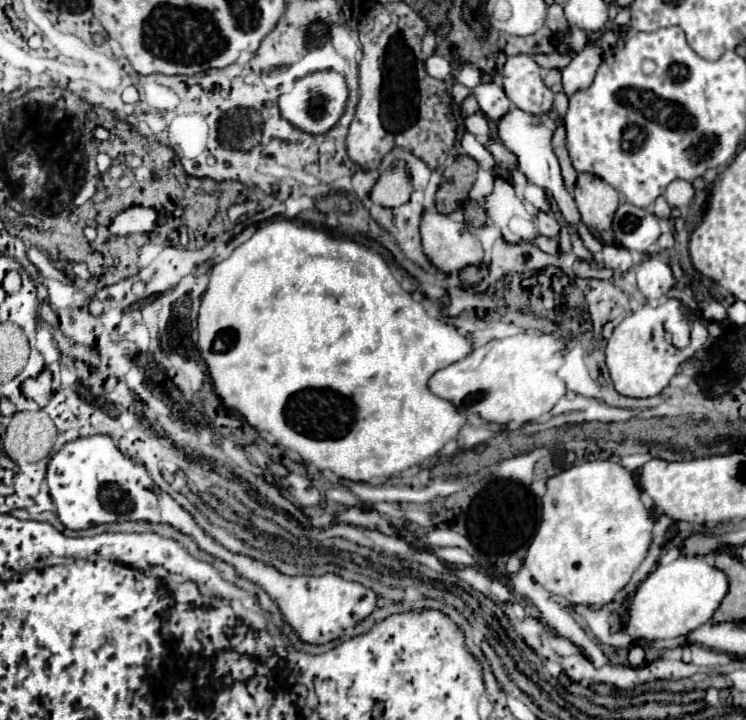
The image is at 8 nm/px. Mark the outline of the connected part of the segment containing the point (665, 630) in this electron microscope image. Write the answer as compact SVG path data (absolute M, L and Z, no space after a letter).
M670 546L662 554L655 571L651 571L631 595L623 629L639 643L685 637L693 629L711 621L725 593L725 573L705 563L701 557L682 557L678 546Z

